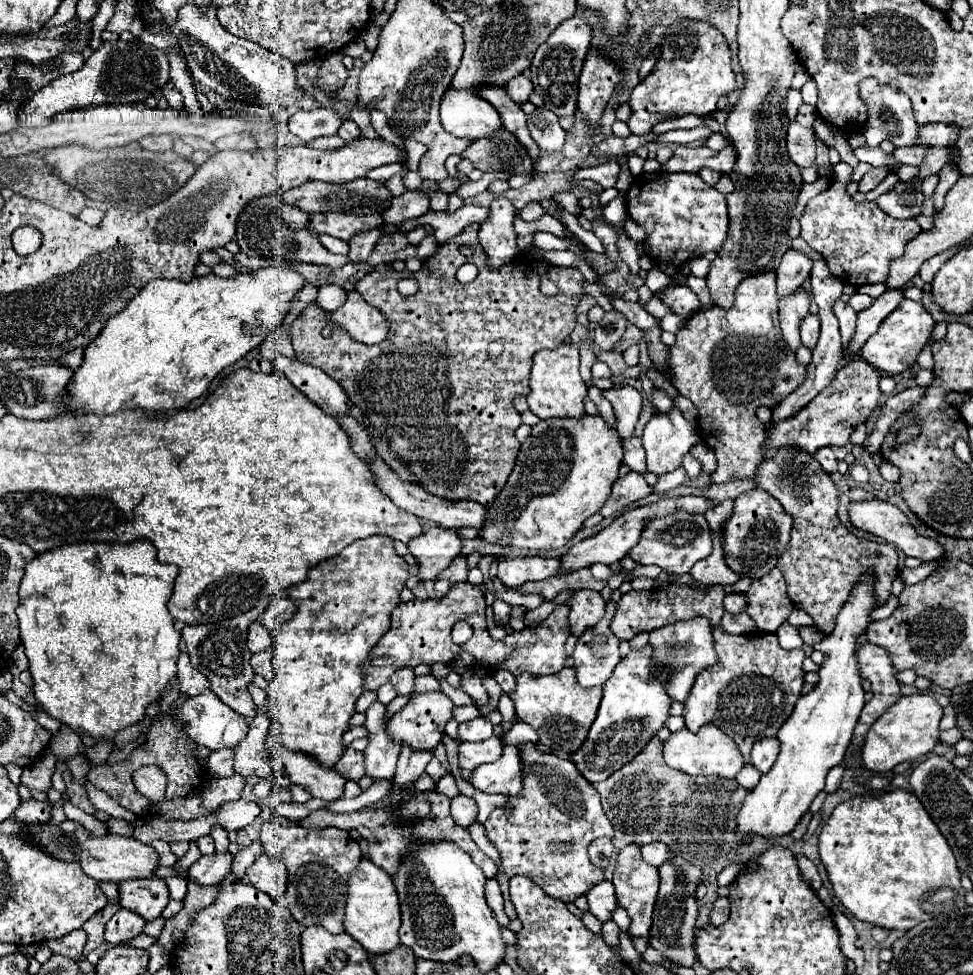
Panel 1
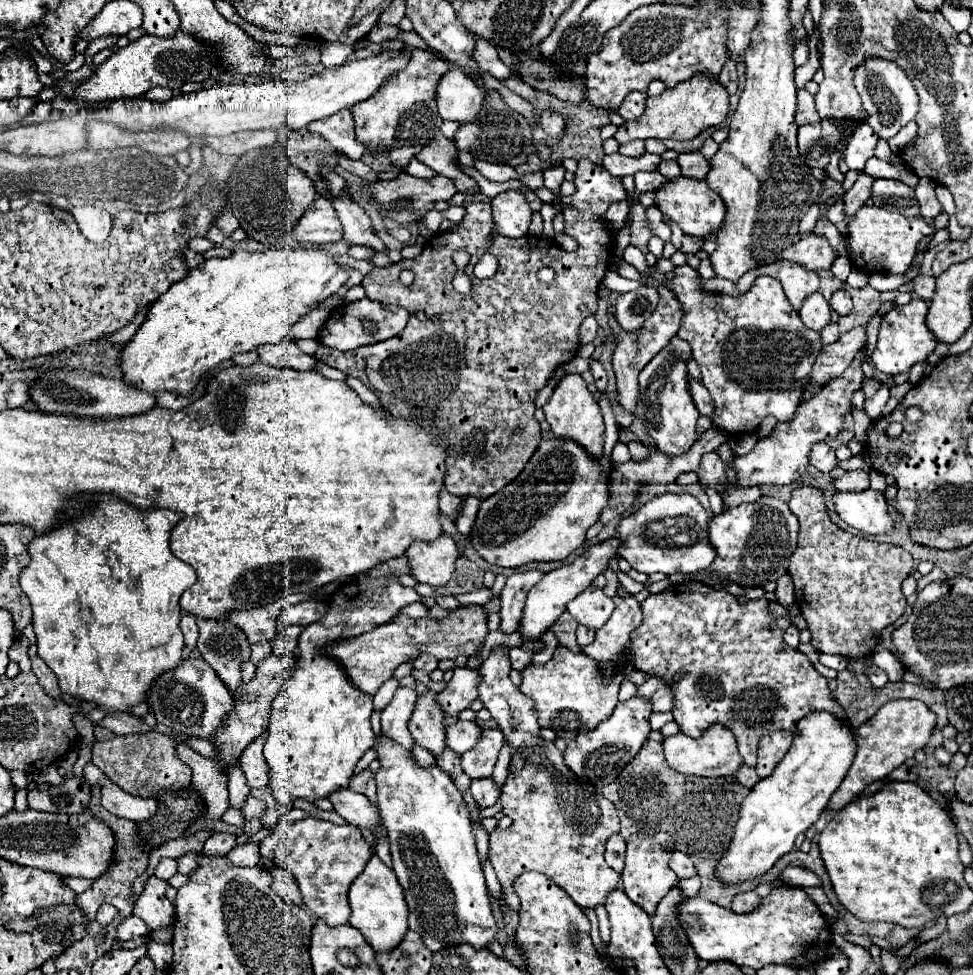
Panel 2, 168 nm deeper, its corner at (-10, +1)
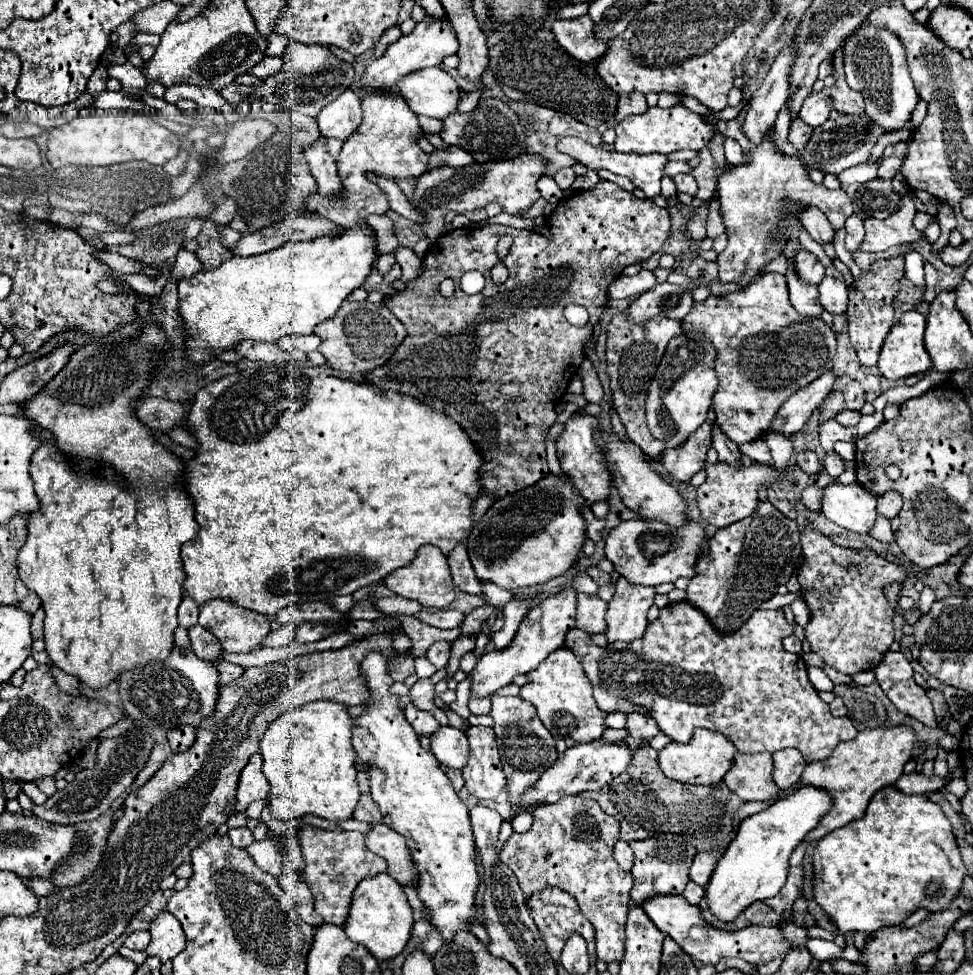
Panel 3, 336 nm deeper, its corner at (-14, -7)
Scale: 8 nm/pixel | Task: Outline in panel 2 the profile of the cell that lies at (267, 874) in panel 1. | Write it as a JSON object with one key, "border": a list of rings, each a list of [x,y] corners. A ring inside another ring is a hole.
{"border":[[[279,866],[271,868],[269,872],[271,872],[271,878],[273,878],[273,892],[275,892],[277,896],[281,896],[285,902],[301,906],[303,900],[301,900],[301,894],[299,894],[295,876],[293,876],[289,870],[279,868]]]}

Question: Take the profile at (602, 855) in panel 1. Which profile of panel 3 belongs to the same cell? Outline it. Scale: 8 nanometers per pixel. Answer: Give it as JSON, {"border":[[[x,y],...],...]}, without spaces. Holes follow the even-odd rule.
{"border":[[[619,840],[619,842],[615,844],[613,856],[615,856],[617,864],[619,864],[623,870],[631,870],[631,868],[633,868],[633,850],[629,848],[629,844],[627,844],[627,842]]]}

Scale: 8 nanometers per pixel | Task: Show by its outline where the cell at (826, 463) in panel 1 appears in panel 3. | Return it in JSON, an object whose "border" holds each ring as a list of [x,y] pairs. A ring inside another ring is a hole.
{"border":[[[805,448],[805,450],[801,450],[797,454],[797,466],[803,472],[807,472],[807,474],[817,474],[817,470],[819,470],[819,458],[817,458],[817,454],[813,450]]]}

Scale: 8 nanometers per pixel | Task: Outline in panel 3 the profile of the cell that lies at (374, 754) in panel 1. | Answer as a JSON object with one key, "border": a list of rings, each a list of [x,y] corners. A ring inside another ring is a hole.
{"border":[[[421,678],[421,680],[417,680],[413,684],[413,688],[411,688],[411,702],[417,708],[421,708],[421,710],[431,712],[441,726],[450,725],[445,712],[433,704],[433,698],[435,698],[435,684],[431,682],[431,678]]]}

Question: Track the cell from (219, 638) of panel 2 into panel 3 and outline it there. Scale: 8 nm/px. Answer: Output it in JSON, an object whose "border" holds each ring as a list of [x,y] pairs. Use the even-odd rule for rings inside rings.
{"border":[[[195,624],[195,626],[189,628],[189,638],[191,638],[191,648],[199,658],[209,660],[213,664],[219,662],[221,646],[219,646],[219,642],[215,640],[215,636],[211,632],[207,632],[203,626]]]}

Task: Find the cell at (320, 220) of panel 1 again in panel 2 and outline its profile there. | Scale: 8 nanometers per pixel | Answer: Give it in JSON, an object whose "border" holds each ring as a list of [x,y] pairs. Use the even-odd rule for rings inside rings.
{"border":[[[317,198],[303,218],[291,228],[289,236],[297,242],[329,244],[343,238],[343,226],[339,224],[333,204],[325,198]]]}

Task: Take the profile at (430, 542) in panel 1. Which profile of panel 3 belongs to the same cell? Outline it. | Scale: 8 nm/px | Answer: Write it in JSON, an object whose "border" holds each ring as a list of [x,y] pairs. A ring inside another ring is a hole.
{"border":[[[423,546],[419,550],[417,558],[409,566],[395,570],[391,576],[387,576],[383,580],[383,584],[395,596],[401,596],[401,598],[407,598],[407,600],[417,600],[423,608],[443,610],[455,598],[455,588],[453,588],[451,572],[449,572],[449,566],[447,566],[447,556],[443,556],[443,552],[439,552],[439,548],[435,548],[435,546]]]}

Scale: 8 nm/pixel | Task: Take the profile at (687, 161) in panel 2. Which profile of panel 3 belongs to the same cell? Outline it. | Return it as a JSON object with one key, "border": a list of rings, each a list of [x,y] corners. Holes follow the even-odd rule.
{"border":[[[677,174],[677,176],[673,176],[673,182],[675,182],[675,186],[677,186],[677,192],[689,194],[689,196],[695,196],[695,194],[697,194],[697,182],[695,182],[693,176]]]}

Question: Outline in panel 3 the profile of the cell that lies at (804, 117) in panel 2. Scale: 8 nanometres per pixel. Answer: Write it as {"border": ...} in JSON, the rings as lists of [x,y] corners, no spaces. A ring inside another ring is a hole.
{"border":[[[795,118],[789,130],[789,142],[801,152],[805,148],[805,142],[811,138],[811,132],[813,132],[811,126],[807,126],[801,118]]]}

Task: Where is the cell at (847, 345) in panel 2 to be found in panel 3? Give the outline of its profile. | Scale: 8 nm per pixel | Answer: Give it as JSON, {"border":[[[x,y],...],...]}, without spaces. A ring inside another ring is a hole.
{"border":[[[825,372],[823,376],[819,376],[819,380],[795,392],[795,396],[791,396],[791,400],[787,400],[783,408],[779,408],[775,420],[771,422],[769,432],[779,432],[783,436],[797,434],[803,428],[803,424],[809,420],[813,410],[819,408],[819,404],[831,392],[833,382],[835,382],[835,374]]]}

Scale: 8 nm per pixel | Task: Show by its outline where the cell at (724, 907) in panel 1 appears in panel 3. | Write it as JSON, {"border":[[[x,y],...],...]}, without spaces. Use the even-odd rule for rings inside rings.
{"border":[[[755,902],[745,910],[745,916],[749,918],[751,924],[757,926],[779,926],[781,924],[781,916],[775,914],[765,902]]]}

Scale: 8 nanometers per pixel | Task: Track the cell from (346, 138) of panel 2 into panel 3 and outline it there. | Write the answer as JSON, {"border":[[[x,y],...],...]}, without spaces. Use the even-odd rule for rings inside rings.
{"border":[[[345,90],[337,100],[321,110],[317,124],[327,138],[349,138],[361,124],[361,104],[355,92]]]}

